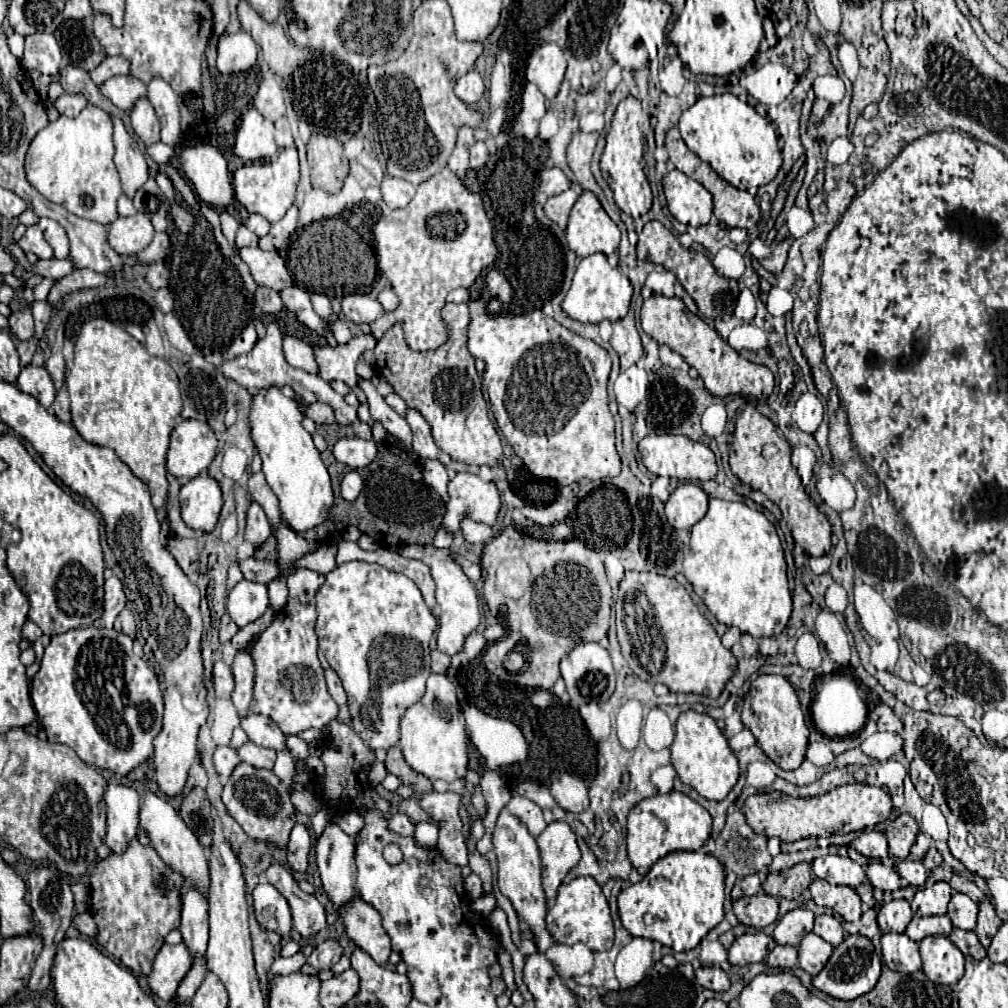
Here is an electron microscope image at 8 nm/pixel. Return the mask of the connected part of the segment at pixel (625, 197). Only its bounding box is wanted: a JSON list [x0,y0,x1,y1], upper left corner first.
[600,96,653,218]

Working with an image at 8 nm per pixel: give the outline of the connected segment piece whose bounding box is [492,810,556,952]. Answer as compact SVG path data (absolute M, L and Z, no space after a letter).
M502 810L498 816L498 822L496 822L492 842L494 842L496 856L498 856L498 888L512 902L518 916L530 926L540 952L546 952L548 948L552 948L556 944L556 940L546 930L548 904L546 904L546 896L544 896L544 890L540 884L542 864L540 864L540 852L538 852L536 840L534 840L534 836L530 836L524 822L520 822L508 810Z

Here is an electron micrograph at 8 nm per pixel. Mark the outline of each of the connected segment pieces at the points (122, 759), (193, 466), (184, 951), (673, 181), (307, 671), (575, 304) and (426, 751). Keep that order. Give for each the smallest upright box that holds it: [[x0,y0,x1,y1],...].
[[30,626,164,776],[168,420,218,480],[148,944,192,994],[664,170,712,226],[252,568,338,734],[562,254,632,324],[400,674,468,782]]

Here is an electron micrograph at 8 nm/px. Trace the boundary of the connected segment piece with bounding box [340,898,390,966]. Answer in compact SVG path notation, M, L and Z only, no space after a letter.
M360 898L352 900L352 904L344 908L340 920L344 922L354 944L366 950L376 960L376 964L384 966L388 962L390 938L380 924L380 914L370 904L364 904Z

